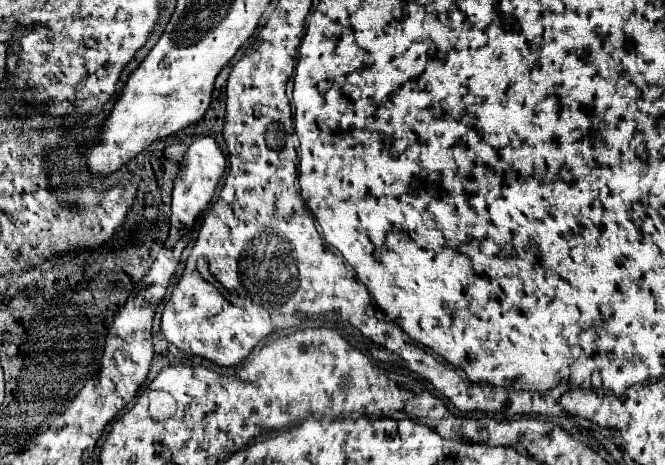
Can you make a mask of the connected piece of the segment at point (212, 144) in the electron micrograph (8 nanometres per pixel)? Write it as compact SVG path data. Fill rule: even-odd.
M201 134L193 140L193 144L185 152L183 168L175 178L173 202L171 202L171 230L169 230L169 238L167 238L165 246L187 244L185 236L193 228L195 218L201 214L201 210L211 202L215 188L217 188L217 182L225 172L225 166L227 166L227 158L211 134Z

